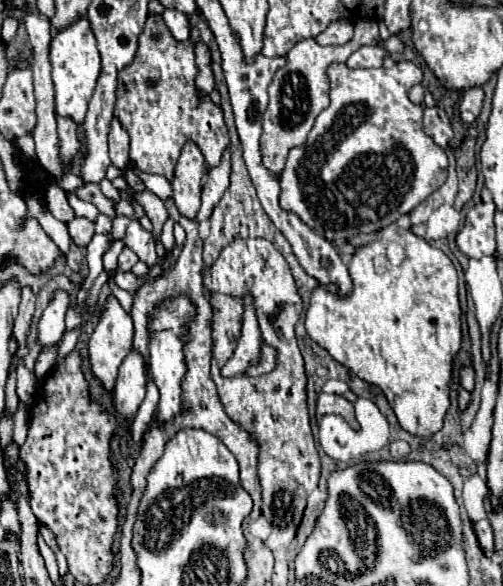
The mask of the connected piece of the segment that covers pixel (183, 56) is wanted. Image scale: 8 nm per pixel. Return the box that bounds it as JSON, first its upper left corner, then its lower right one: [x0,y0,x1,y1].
[114,16,230,180]

